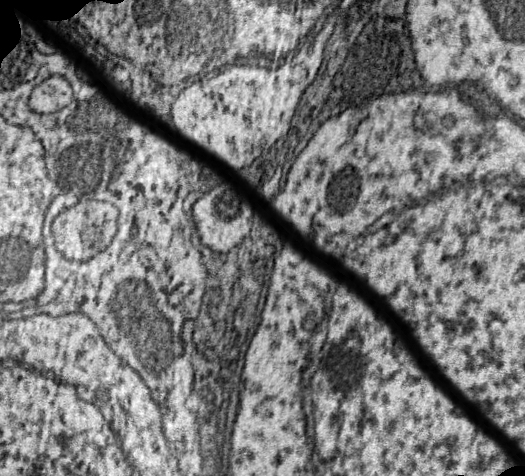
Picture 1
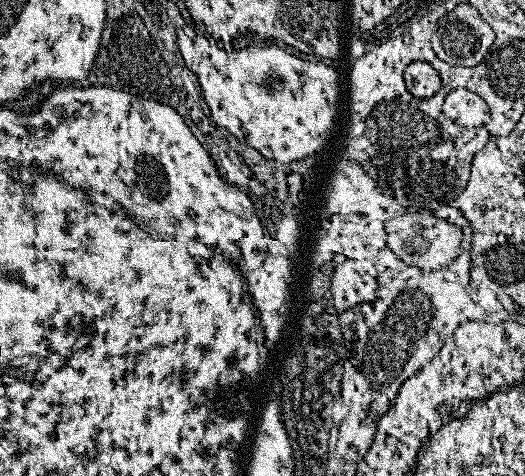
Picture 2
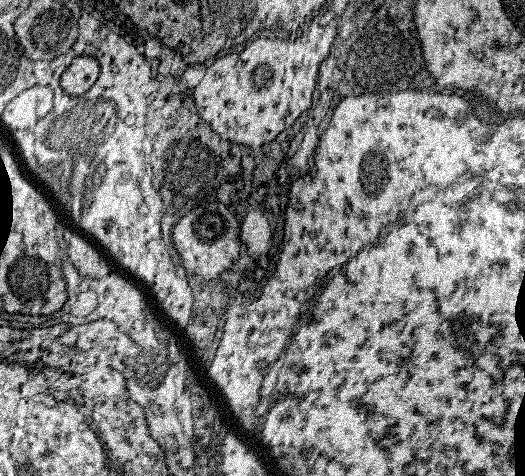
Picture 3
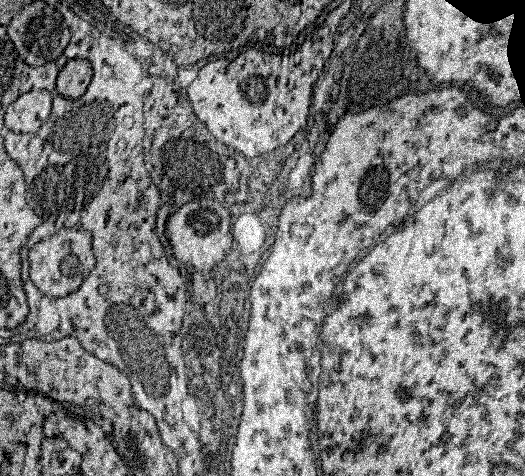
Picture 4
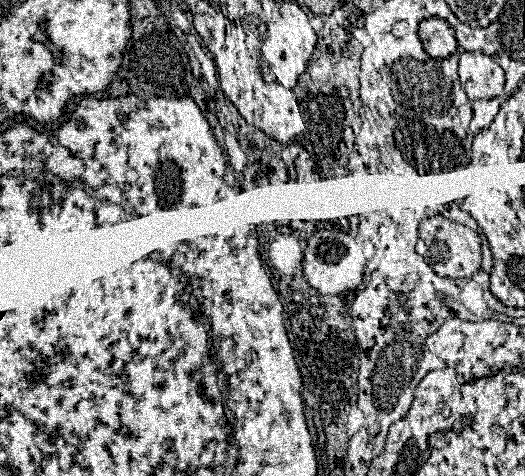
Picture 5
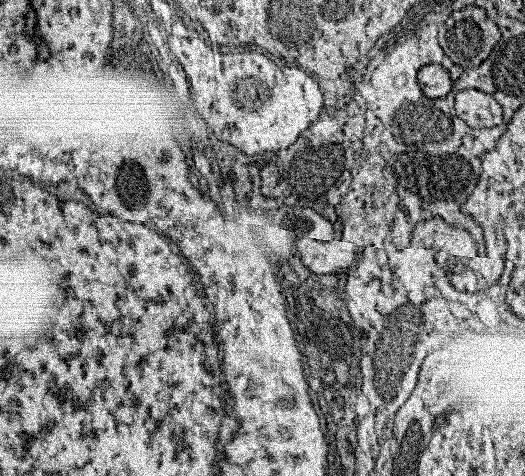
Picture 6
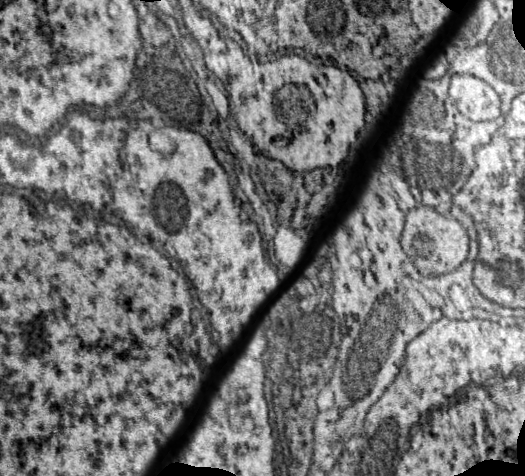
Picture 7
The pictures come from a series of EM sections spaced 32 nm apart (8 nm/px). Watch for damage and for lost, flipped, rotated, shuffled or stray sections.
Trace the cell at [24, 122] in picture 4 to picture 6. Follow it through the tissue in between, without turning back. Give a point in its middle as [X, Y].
[480, 111]

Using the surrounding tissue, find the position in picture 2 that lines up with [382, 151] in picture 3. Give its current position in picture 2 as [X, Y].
[139, 158]

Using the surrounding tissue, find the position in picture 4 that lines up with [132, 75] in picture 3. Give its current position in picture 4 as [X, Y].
[125, 76]

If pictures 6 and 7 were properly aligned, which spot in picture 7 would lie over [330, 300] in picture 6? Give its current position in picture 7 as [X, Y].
[316, 295]

